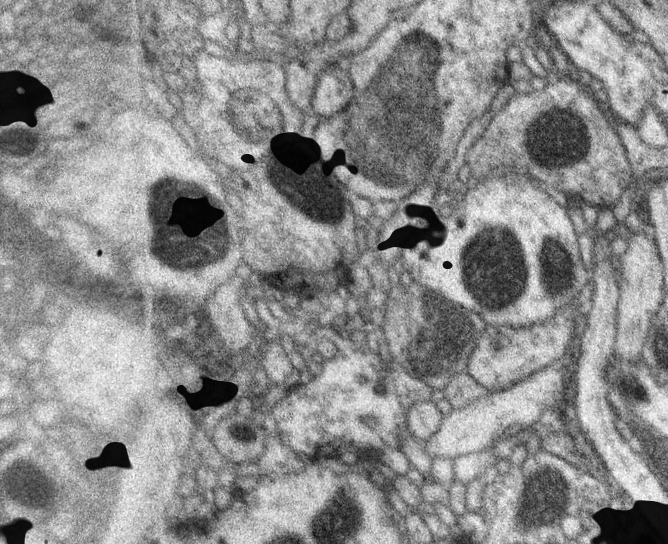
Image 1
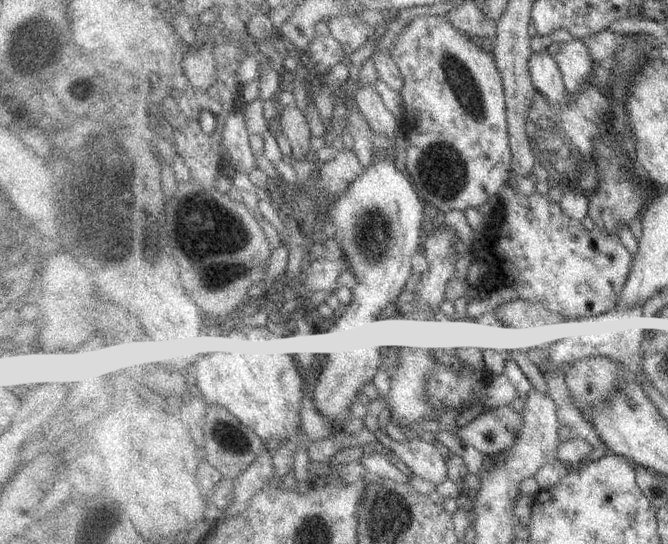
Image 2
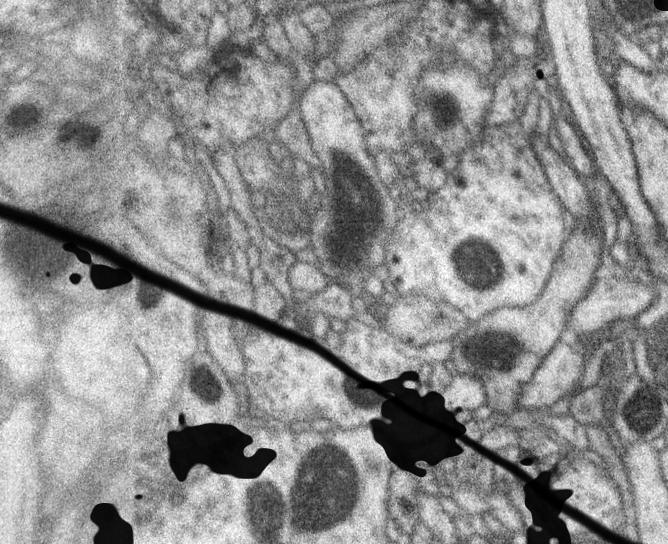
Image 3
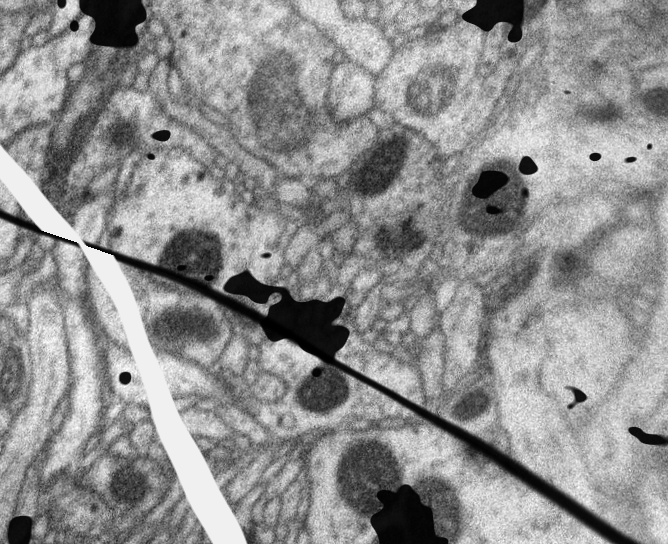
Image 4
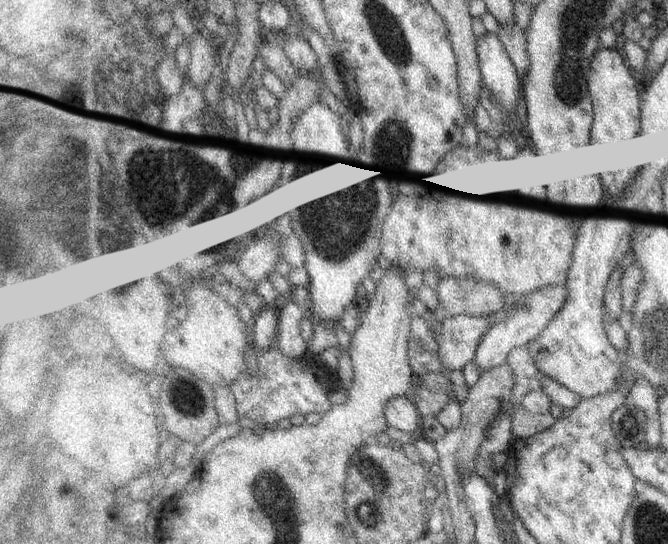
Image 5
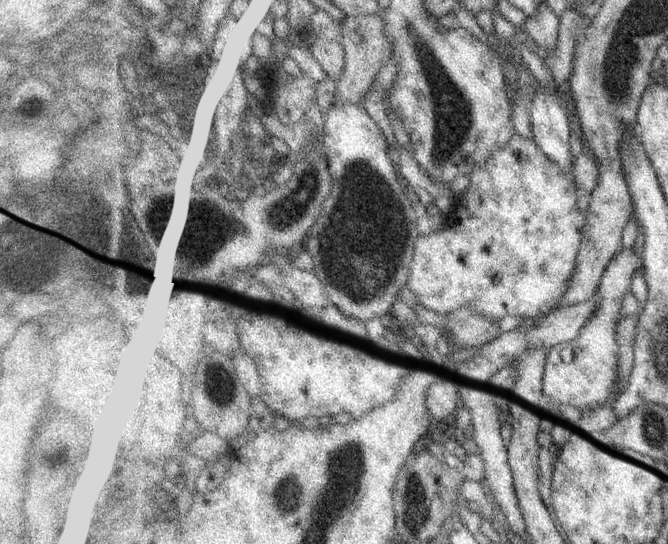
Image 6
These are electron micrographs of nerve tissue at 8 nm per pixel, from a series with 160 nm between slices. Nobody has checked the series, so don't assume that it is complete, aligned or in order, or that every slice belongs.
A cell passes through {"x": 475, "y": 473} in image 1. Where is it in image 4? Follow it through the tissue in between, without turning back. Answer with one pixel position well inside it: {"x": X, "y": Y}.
{"x": 195, "y": 423}

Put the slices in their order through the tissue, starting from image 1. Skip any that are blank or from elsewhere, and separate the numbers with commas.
1, 4, 3, 6, 5, 2

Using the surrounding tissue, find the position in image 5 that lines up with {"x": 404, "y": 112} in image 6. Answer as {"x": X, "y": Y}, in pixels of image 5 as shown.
{"x": 360, "y": 93}

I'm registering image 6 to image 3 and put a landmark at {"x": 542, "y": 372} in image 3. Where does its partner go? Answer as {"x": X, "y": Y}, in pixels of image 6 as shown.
{"x": 546, "y": 376}

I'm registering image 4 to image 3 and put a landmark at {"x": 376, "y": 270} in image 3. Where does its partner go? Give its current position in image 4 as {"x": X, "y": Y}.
{"x": 286, "y": 267}

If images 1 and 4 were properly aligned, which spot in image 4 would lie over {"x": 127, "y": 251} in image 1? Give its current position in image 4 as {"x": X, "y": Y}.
{"x": 569, "y": 219}

